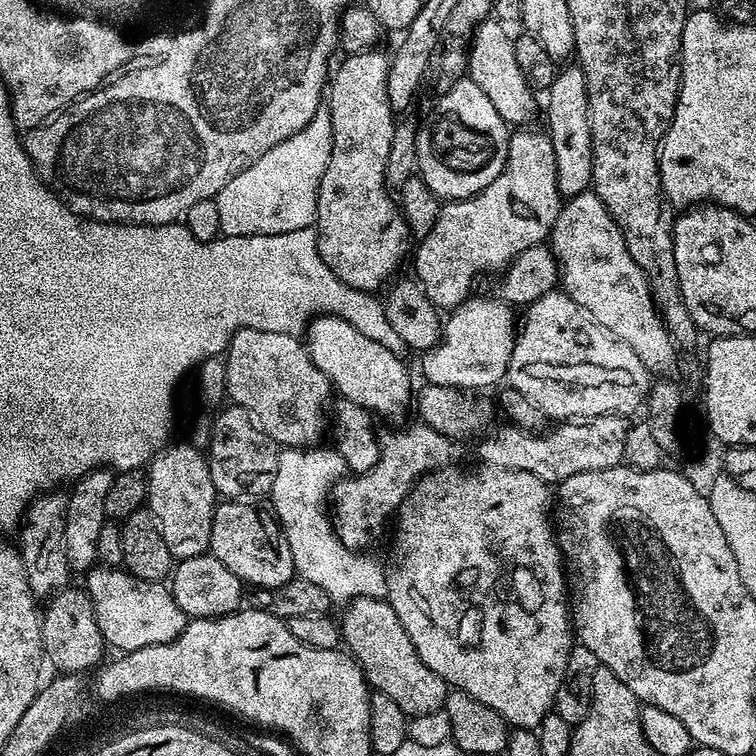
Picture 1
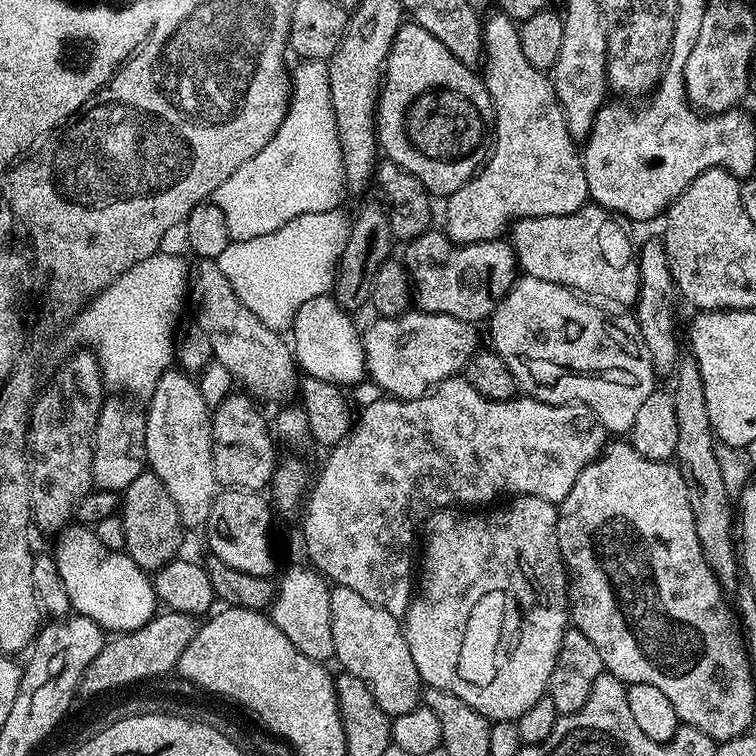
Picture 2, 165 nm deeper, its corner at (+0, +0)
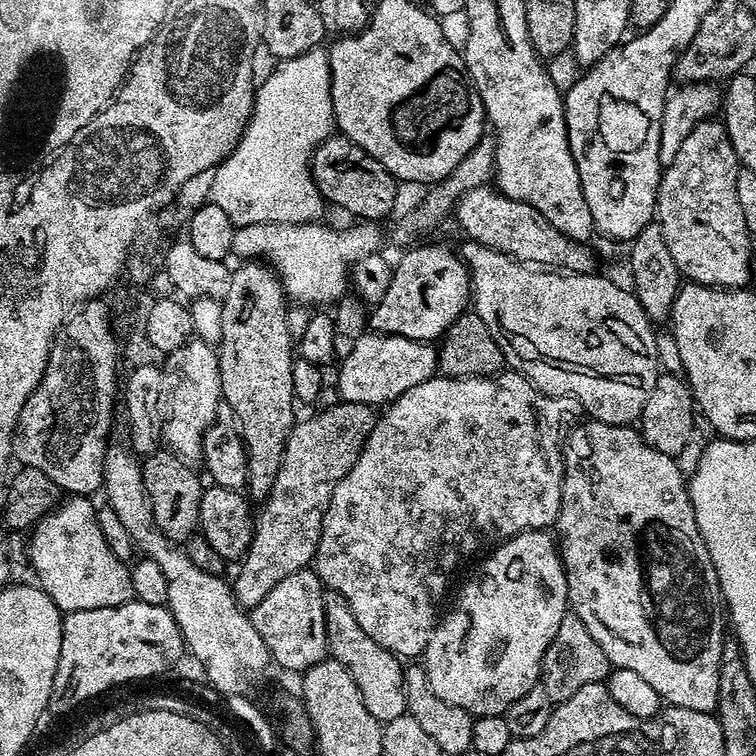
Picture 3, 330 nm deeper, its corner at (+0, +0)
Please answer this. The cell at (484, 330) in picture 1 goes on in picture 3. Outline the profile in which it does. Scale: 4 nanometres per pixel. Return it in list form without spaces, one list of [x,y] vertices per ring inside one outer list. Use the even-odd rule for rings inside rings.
[[[367,331],[362,338],[358,338],[354,350],[346,354],[340,361],[340,377],[334,380],[340,390],[341,401],[350,403],[366,403],[371,406],[387,406],[398,399],[406,390],[418,386],[429,380],[438,372],[438,352],[431,343],[423,340],[411,340],[401,336],[388,336],[385,332]]]

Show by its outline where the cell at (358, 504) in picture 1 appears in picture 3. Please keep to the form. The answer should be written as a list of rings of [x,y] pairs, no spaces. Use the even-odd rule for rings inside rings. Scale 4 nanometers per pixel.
[[[511,370],[501,371],[495,376],[437,374],[426,382],[406,390],[406,394],[392,401],[379,413],[376,425],[362,446],[353,468],[334,488],[329,508],[325,512],[321,540],[318,542],[314,559],[314,570],[320,575],[320,581],[323,582],[325,589],[348,601],[354,618],[358,618],[358,626],[362,626],[362,630],[366,630],[366,634],[370,634],[370,638],[374,638],[378,646],[390,650],[401,658],[423,657],[432,637],[432,631],[436,629],[438,617],[441,615],[440,603],[448,592],[452,571],[459,566],[460,560],[466,559],[468,552],[478,551],[480,544],[497,546],[520,532],[529,532],[535,528],[551,529],[559,521],[564,485],[562,441],[584,415],[584,407],[574,398],[545,396],[527,376]]]

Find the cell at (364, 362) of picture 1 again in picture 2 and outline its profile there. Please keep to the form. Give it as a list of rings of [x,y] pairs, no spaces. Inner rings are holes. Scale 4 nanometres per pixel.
[[[331,295],[302,302],[290,329],[290,346],[304,376],[322,378],[322,382],[341,386],[353,386],[365,379],[362,332],[352,320],[355,319]]]

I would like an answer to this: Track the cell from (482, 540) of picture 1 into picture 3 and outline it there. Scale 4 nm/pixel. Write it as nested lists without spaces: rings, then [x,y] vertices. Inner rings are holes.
[[[535,528],[529,532],[520,532],[517,536],[511,536],[509,540],[505,540],[503,544],[493,547],[489,552],[492,553],[485,558],[480,573],[461,590],[456,605],[449,612],[447,609],[443,613],[436,629],[432,631],[432,637],[422,657],[422,667],[428,676],[434,694],[438,694],[438,698],[442,698],[442,702],[450,702],[450,706],[458,706],[462,710],[471,712],[473,717],[499,716],[507,712],[511,704],[518,702],[518,698],[522,698],[522,694],[526,694],[526,690],[534,687],[540,678],[540,664],[544,661],[546,650],[554,636],[558,634],[558,626],[562,626],[562,618],[570,611],[570,597],[566,574],[564,573],[564,562],[560,558],[557,537],[551,531]]]

